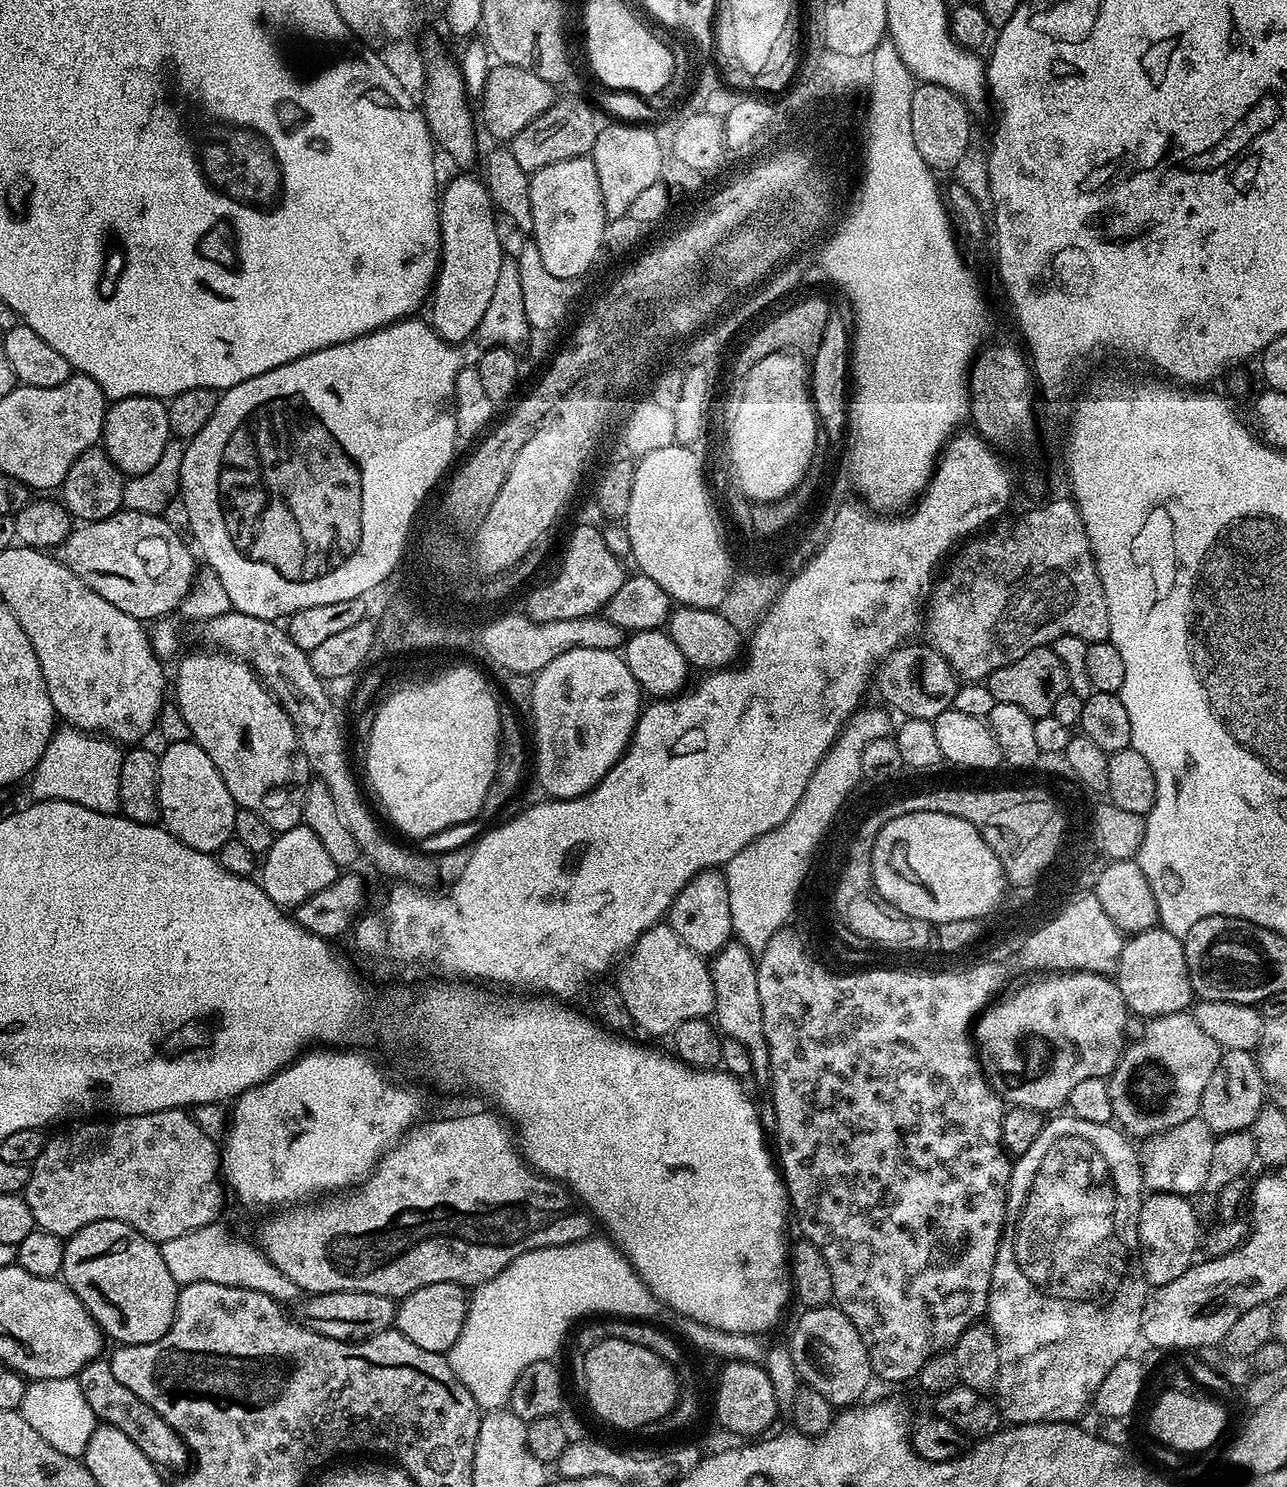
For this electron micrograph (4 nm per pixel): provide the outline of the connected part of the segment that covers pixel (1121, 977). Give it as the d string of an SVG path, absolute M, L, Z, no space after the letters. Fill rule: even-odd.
M1145 928L1129 935L1124 942L1114 979L1122 990L1129 1013L1143 1018L1185 1011L1193 1003L1194 993L1188 977L1184 941L1165 928Z

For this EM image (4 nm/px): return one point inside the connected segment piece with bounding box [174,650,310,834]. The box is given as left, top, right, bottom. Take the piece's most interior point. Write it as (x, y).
(231, 713)

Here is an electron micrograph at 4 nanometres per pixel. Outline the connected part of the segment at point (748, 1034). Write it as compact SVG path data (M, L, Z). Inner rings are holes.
M729 942L711 957L710 971L716 995L715 1027L727 1039L742 1042L742 1046L746 1046L752 1063L752 1076L767 1081L770 1054L766 1046L766 1034L762 1030L762 1006L758 1002L756 960L745 944Z

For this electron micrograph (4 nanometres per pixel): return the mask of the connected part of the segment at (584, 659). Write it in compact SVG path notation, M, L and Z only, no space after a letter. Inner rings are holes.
M585 648L566 650L566 654L560 655L559 658L554 658L554 662L550 662L550 666L546 666L541 672L535 673L533 682L533 704L530 711L530 718L536 723L536 756L534 752L534 764L536 760L536 776L540 779L541 786L548 791L545 793L547 793L549 797L558 800L573 800L596 787L598 782L602 782L602 778L620 761L620 756L632 741L632 731L635 730L636 720L642 711L640 696L642 697L640 683L634 678L634 674L630 674L630 666L626 666L624 657L619 651L586 650Z

